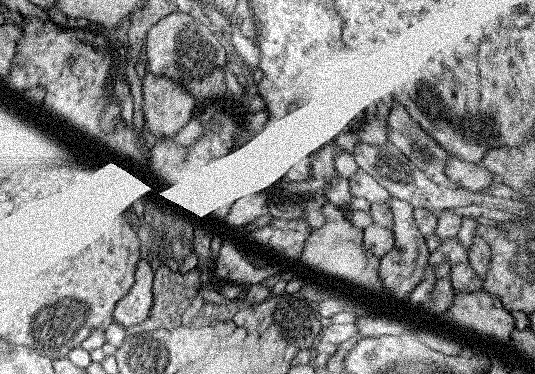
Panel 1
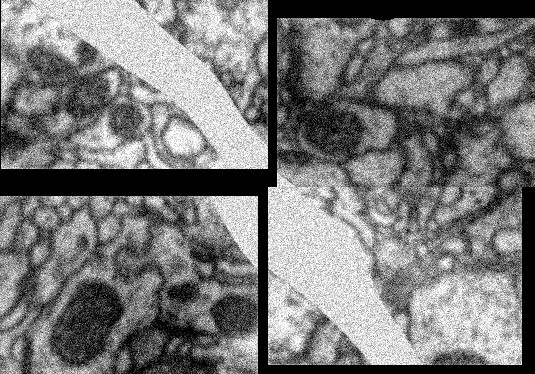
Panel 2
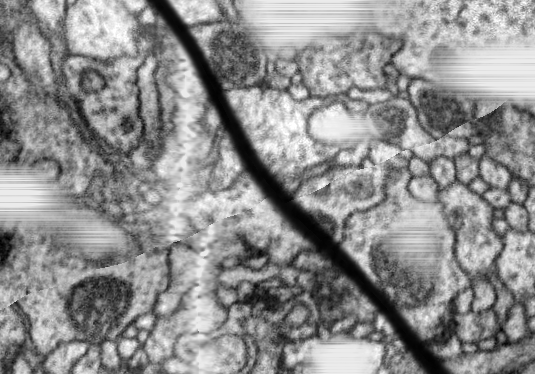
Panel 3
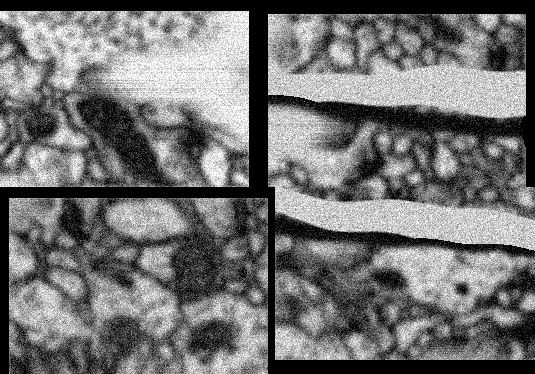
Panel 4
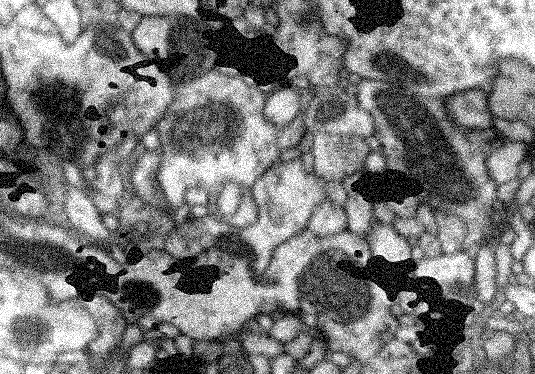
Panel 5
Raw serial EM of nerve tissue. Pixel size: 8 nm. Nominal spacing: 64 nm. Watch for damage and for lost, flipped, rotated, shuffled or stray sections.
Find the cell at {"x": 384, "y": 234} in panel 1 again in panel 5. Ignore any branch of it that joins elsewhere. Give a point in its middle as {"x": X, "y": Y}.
{"x": 327, "y": 222}

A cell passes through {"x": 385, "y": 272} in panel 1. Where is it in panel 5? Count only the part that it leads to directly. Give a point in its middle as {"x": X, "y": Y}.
{"x": 392, "y": 254}

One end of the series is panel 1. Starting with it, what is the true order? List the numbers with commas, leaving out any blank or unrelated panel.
1, 2, 3, 4, 5

